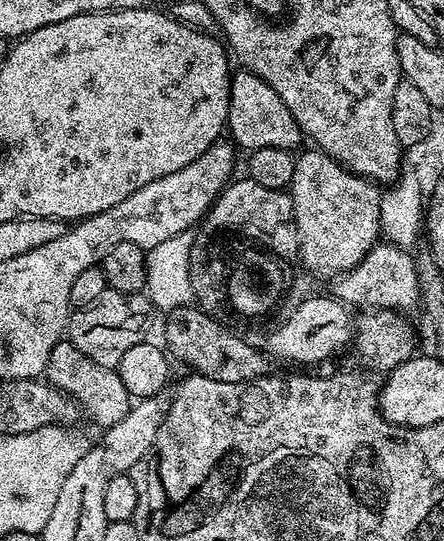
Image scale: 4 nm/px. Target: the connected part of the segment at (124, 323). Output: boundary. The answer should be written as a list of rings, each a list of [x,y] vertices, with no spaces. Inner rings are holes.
[[[103,288],[92,299],[92,303],[78,305],[70,314],[68,322],[68,339],[92,363],[100,363],[100,367],[114,369],[124,358],[124,353],[134,344],[140,344],[147,336],[146,324],[150,321],[152,304],[141,292],[122,293],[119,289]]]

